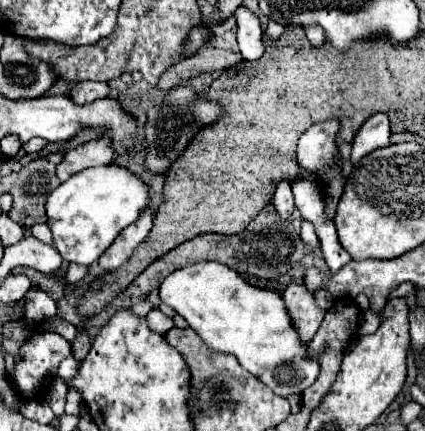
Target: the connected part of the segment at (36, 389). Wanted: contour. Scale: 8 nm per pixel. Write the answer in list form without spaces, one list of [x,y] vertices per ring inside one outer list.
[[[34,332],[16,356],[16,390],[26,398],[44,398],[46,380],[70,354],[70,342],[62,336]]]

